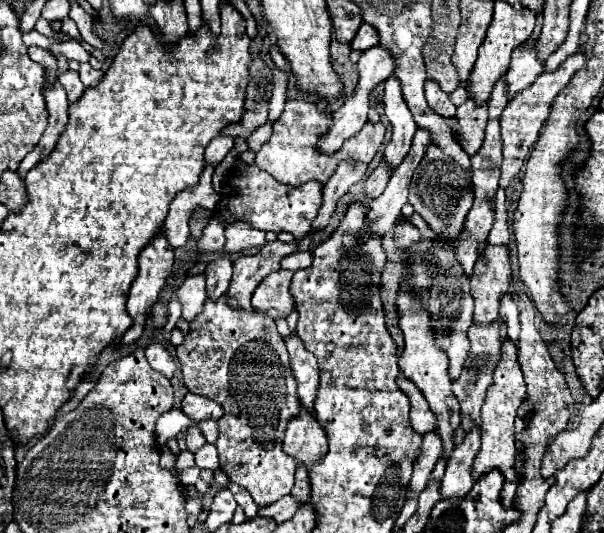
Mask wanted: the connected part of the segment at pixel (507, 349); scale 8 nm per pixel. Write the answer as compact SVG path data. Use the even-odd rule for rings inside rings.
M506 338L500 348L500 360L494 368L494 380L486 392L486 400L482 406L482 424L480 424L482 448L474 460L474 468L472 468L474 480L478 480L478 476L482 476L486 470L494 470L494 468L498 468L504 474L504 492L502 492L504 504L514 502L514 494L518 488L518 476L516 476L516 468L514 468L514 456L516 456L514 420L516 420L516 410L524 398L526 398L526 382L524 382L524 376L522 376L518 358L516 358L516 346L510 338Z

